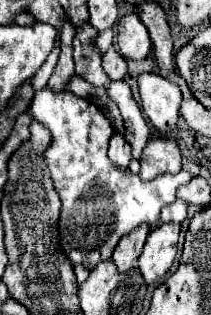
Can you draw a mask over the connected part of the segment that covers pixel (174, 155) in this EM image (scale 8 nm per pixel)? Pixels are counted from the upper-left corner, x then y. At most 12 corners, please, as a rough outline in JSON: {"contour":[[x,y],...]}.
{"contour":[[175,139],[147,141],[139,177],[181,171],[181,149]]}

